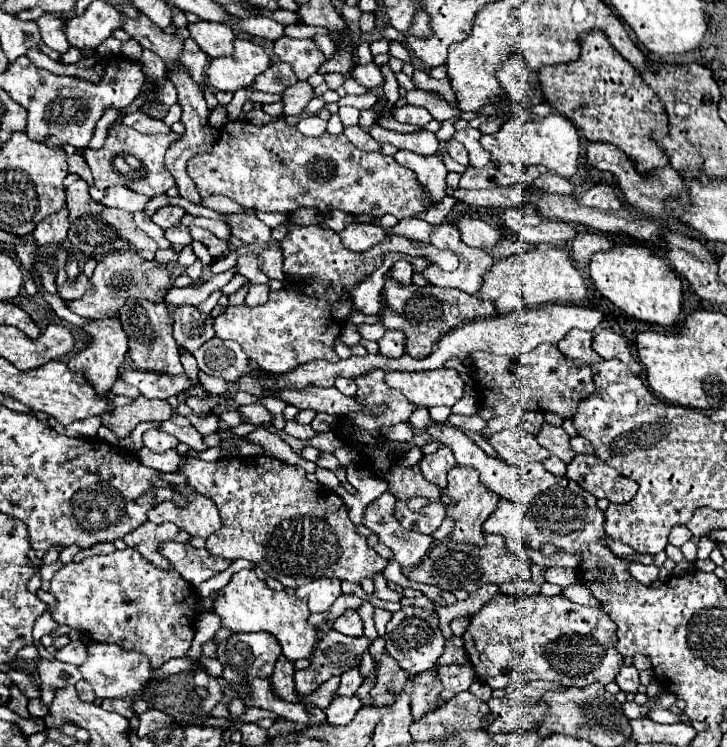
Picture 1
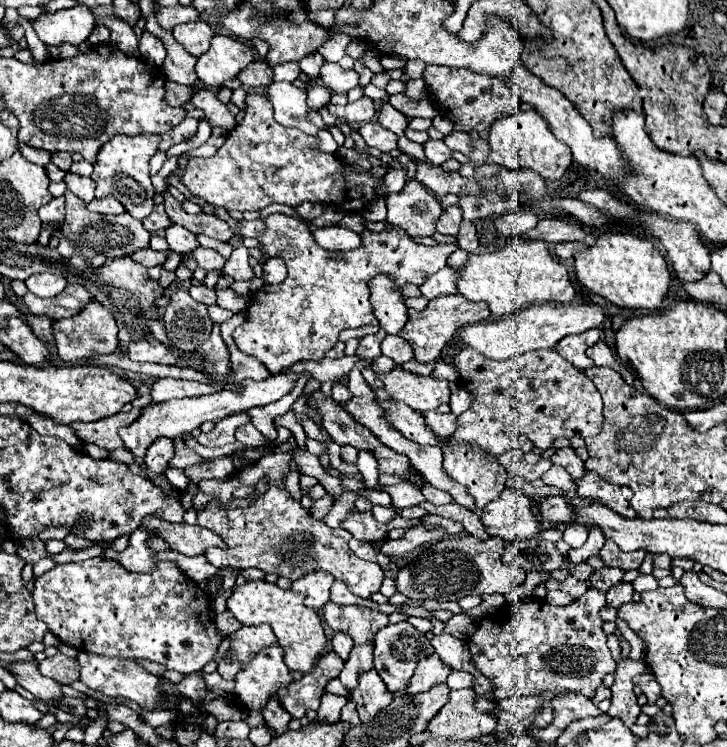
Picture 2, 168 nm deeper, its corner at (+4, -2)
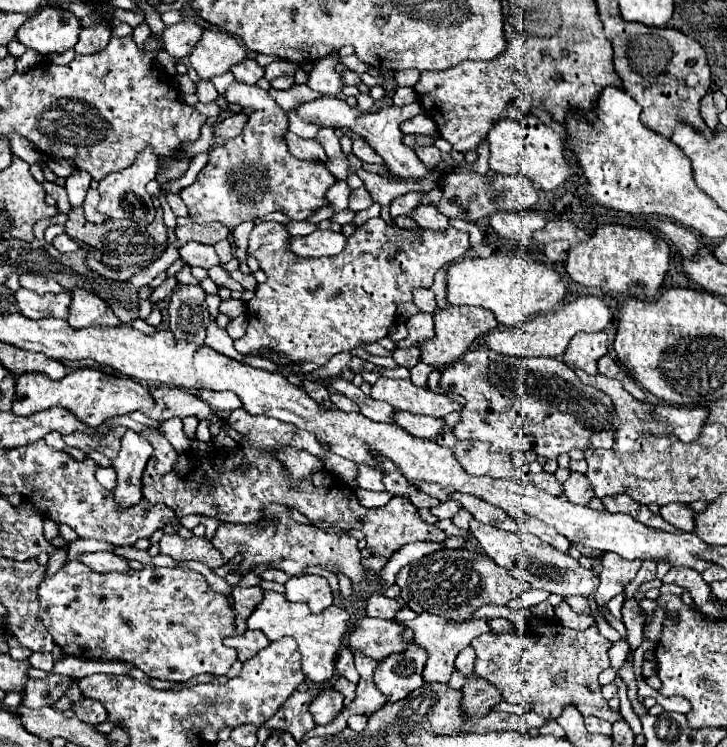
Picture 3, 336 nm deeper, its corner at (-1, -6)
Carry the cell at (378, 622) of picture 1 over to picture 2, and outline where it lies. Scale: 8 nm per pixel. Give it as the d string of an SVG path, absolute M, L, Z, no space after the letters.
M348 702L346 708L342 710L342 722L352 722L354 726L360 724L360 718L358 718L358 712L356 712L356 702Z

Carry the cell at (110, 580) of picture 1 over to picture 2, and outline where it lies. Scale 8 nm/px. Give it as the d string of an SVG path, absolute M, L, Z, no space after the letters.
M110 558L54 566L34 582L36 616L52 634L78 650L100 656L144 658L168 670L192 674L214 660L224 636L216 634L212 602L200 584L184 576L176 562L160 562L156 572L128 572Z

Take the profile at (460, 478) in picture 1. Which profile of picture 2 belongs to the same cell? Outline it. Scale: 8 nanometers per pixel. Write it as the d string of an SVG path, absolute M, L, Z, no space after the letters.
M448 440L444 450L444 472L458 484L468 488L468 494L476 500L478 512L484 512L486 504L496 500L506 488L506 470L494 456L478 452L474 446L462 446Z

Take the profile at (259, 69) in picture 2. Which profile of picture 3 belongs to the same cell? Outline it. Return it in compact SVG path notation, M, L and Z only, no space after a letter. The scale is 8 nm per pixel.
M245 58L243 62L235 64L231 68L235 80L245 82L245 84L257 84L257 80L263 76L263 68L253 60L253 58Z

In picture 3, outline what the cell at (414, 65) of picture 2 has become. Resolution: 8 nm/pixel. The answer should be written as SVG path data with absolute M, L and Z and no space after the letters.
M401 70L401 72L395 72L393 78L397 86L415 86L419 80L419 70Z

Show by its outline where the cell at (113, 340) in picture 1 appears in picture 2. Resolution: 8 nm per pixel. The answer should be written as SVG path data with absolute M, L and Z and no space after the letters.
M96 300L92 304L88 304L88 308L84 308L84 312L80 312L72 318L54 320L54 340L58 346L58 356L70 364L88 362L96 354L102 356L102 354L118 352L116 334L118 334L118 326L116 326L114 316Z

